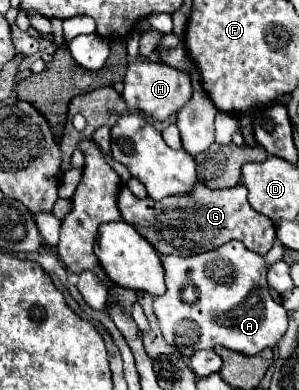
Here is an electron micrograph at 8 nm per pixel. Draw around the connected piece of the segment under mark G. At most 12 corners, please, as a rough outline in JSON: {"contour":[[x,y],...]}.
{"contour":[[244,186],[160,202],[118,194],[122,218],[160,254],[228,240],[266,254],[274,222]]}

